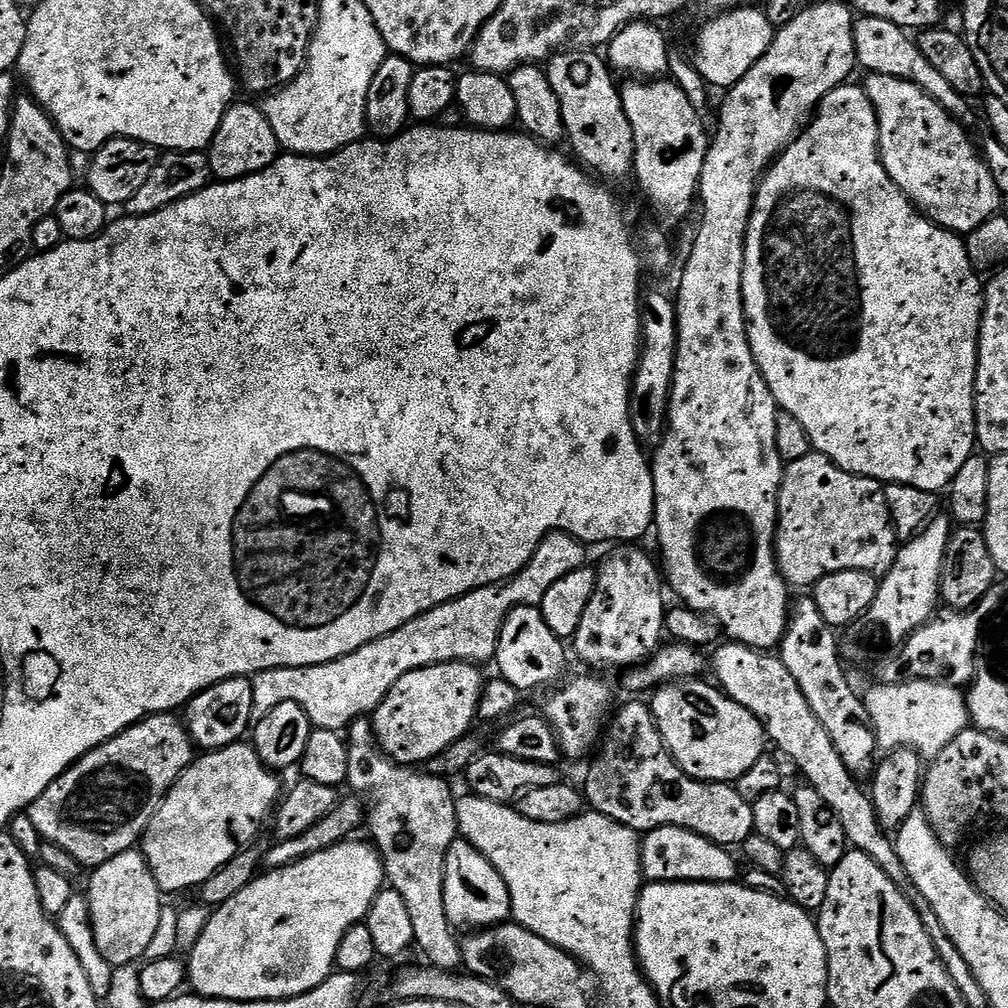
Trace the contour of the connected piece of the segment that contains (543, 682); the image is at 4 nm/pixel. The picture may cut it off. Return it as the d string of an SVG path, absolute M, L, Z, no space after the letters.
M520 606L512 608L510 614L505 618L502 630L499 632L498 646L494 664L497 664L499 677L510 682L512 686L521 692L534 690L540 686L546 686L556 681L566 668L566 650L565 643L558 639L550 626L546 625L545 616L541 614L538 606Z

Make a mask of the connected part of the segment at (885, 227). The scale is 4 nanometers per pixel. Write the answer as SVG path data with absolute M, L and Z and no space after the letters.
M845 82L845 83L843 83L843 84L841 84L841 85L840 85L840 87L839 87L839 88L836 88L836 89L835 89L835 90L834 90L834 91L832 91L832 92L831 92L831 93L830 93L830 94L826 94L826 98L825 98L825 99L824 99L824 100L823 100L823 101L822 101L822 103L821 103L821 104L820 104L820 107L819 107L819 108L817 108L817 109L816 109L816 111L815 111L815 113L814 113L814 115L813 115L813 117L812 117L812 119L811 119L811 121L810 121L810 123L809 123L809 124L808 124L808 125L807 125L807 127L805 127L805 129L804 129L804 131L803 131L803 132L801 132L801 133L800 133L800 135L799 135L799 136L797 136L797 137L796 137L796 139L795 139L795 140L793 140L793 142L792 142L792 144L791 144L791 145L790 145L790 146L789 146L789 148L785 148L785 149L784 149L784 152L783 152L783 154L781 154L781 156L780 156L780 157L779 157L779 158L778 158L778 159L776 159L776 161L775 161L775 162L773 162L773 164L772 164L772 166L771 166L771 168L769 168L769 169L768 169L768 171L767 171L767 172L765 172L765 173L764 173L764 175L763 175L763 177L762 177L762 179L761 179L761 181L760 181L760 183L759 183L759 185L758 185L758 187L757 187L757 190L756 190L756 201L755 201L755 202L754 202L754 210L753 210L753 211L752 211L752 217L751 217L751 218L750 218L750 226L749 226L749 227L748 227L748 233L747 233L747 234L746 234L746 235L744 235L744 273L743 273L743 274L742 274L742 294L743 294L743 295L744 295L744 319L745 319L745 320L747 320L747 321L748 321L748 341L749 341L749 342L750 342L750 350L751 350L751 351L752 351L752 353L753 353L753 354L754 354L754 358L755 358L755 359L756 359L756 365L757 365L757 366L758 366L758 370L759 370L759 371L760 371L760 373L761 373L761 374L763 374L763 375L764 375L764 381L765 381L765 382L766 382L766 386L767 386L767 387L768 387L768 389L769 389L769 390L770 390L770 394L771 394L771 395L772 395L772 397L773 397L773 398L774 398L774 399L776 399L776 406L777 406L777 409L779 409L779 411L782 411L782 412L789 412L789 413L790 413L790 414L794 414L794 418L798 418L798 422L802 422L802 430L806 430L806 434L810 434L810 442L811 442L811 443L812 443L812 446L813 446L813 449L815 449L815 451L818 451L818 452L820 452L820 453L821 453L821 454L822 454L822 455L824 455L824 456L825 456L825 457L826 457L826 458L830 458L830 459L831 459L831 460L832 460L832 461L833 461L833 462L835 462L835 463L836 463L836 465L837 465L837 466L838 466L838 467L840 467L840 468L841 468L841 469L842 469L842 470L846 470L846 471L847 471L847 472L849 472L849 473L850 473L850 474L854 474L854 475L855 475L855 476L865 476L865 477L866 477L866 478L870 478L870 479L871 479L871 480L878 480L878 481L881 481L881 482L883 482L883 483L884 483L884 484L905 484L905 485L906 485L906 486L918 486L918 490L926 490L926 491L927 491L927 492L934 492L934 493L937 493L937 494L940 494L940 493L943 493L943 492L944 492L944 491L945 491L945 489L947 489L947 488L948 488L948 487L949 487L949 485L951 485L951 483L952 483L952 479L953 479L953 478L954 478L954 474L958 474L958 470L962 470L962 465L963 465L963 464L964 464L964 463L966 463L966 458L970 458L970 457L971 457L971 456L973 456L973 455L974 455L974 449L975 449L975 448L976 448L976 447L977 447L977 443L976 443L976 367L977 367L977 366L978 366L978 350L979 350L979 349L980 349L980 323L981 323L981 322L982 322L982 318L983 318L983 317L984 317L984 284L983 284L983 283L982 283L982 280L979 280L979 278L978 278L978 277L980 277L980 276L979 276L979 275L978 275L978 272L977 272L977 270L976 270L976 268L974 268L974 267L973 267L973 265L972 265L972 262L971 262L971 260L970 260L970 258L969 258L969 257L968 257L968 252L967 252L967 246L966 246L966 244L965 244L965 241L964 241L964 240L963 240L963 239L961 239L961 237L960 237L960 236L959 236L959 235L957 235L957 233L955 233L955 232L949 232L949 231L948 231L948 229L947 229L947 228L942 228L942 227L940 227L940 225L939 225L939 224L934 224L934 223L932 223L932 221L931 221L931 220L929 220L929 219L928 219L928 217L927 217L927 216L925 216L925 215L924 215L924 213L923 213L923 212L921 212L921 211L920 211L920 209L919 209L919 208L917 208L917 207L916 207L916 205L915 205L915 204L913 204L913 203L912 203L912 201L911 201L911 200L908 200L908 199L907 199L907 198L906 198L906 194L902 194L902 190L901 190L901 189L900 189L900 188L899 188L899 187L898 187L898 186L897 186L897 185L896 185L896 183L895 183L895 182L893 182L893 181L892 181L892 179L891 179L891 178L890 178L890 174L886 174L886 170L885 170L885 169L884 169L884 163L883 163L883 162L881 162L881 161L880 161L880 131L879 131L879 130L878 130L878 118L877 118L877 117L876 117L876 108L875 108L875 107L874 107L874 105L872 105L872 103L871 103L871 102L870 102L870 98L869 98L869 97L868 97L868 95L867 95L867 94L865 94L865 92L864 92L864 90L863 90L863 87L861 87L861 85L860 85L860 84L859 84L859 83L857 83L857 84L852 84L852 83L853 83L853 82Z

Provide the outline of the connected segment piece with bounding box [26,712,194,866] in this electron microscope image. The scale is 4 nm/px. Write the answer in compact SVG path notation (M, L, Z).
M163 712L148 716L133 728L127 728L122 734L90 750L71 768L67 768L30 805L26 816L32 819L40 840L49 840L54 842L54 846L62 846L62 850L66 850L66 854L73 856L81 866L105 864L118 854L133 851L141 843L144 831L160 809L164 797L175 786L180 775L192 765L193 759L192 735L179 715Z

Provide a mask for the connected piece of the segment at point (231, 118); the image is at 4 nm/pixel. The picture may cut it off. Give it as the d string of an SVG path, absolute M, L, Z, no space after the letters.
M233 103L222 118L211 144L206 149L208 165L217 181L241 180L250 174L258 174L270 167L281 155L282 149L270 122L263 111L252 104Z

